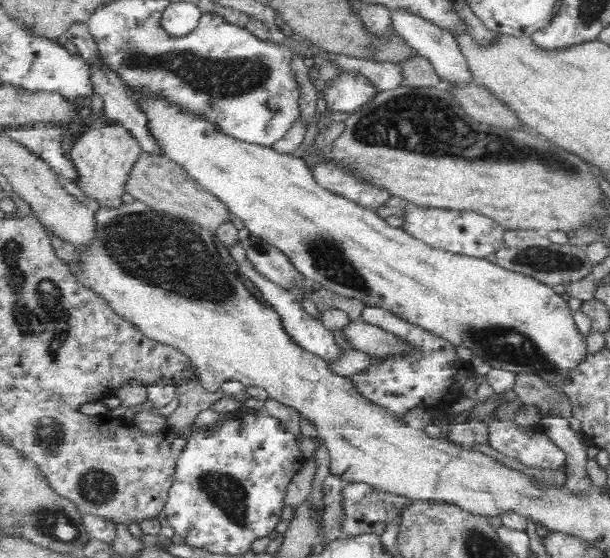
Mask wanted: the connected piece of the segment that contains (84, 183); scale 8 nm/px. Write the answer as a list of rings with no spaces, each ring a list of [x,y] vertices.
[[[115,121],[104,127],[88,127],[72,143],[70,159],[75,166],[76,181],[81,193],[87,199],[97,201],[96,209],[119,209],[123,207],[123,195],[128,193],[126,186],[135,163],[144,150],[140,147],[137,138],[126,128]]]

